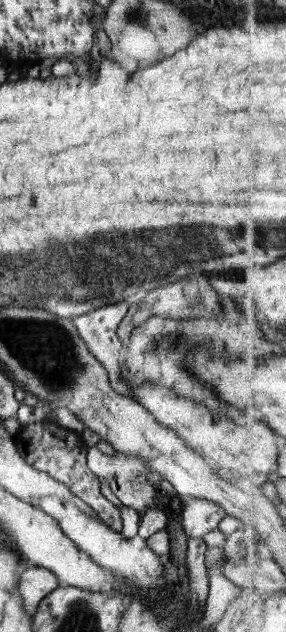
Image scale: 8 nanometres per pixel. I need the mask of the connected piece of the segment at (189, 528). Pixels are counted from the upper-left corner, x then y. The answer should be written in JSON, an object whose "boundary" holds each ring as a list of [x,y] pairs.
{"boundary":[[[202,497],[183,500],[182,528],[186,536],[203,538],[211,530],[228,525],[227,514],[218,504]]]}

